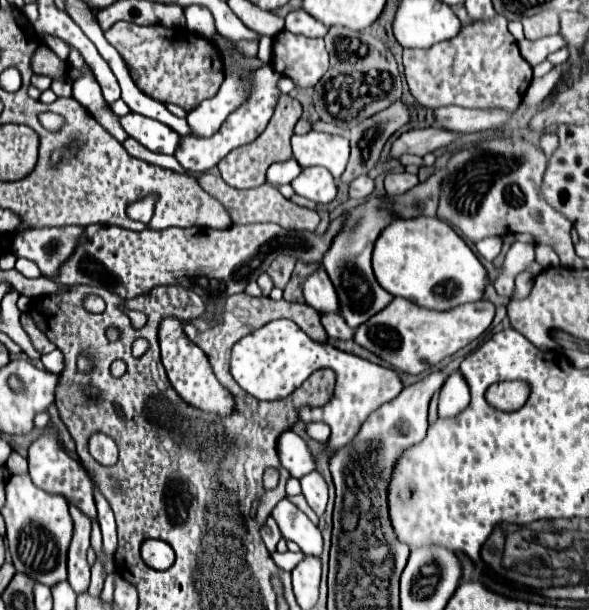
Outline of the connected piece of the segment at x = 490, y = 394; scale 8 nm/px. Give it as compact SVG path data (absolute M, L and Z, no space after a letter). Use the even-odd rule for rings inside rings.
M504 381L494 383L486 391L486 399L490 405L494 405L500 411L516 411L524 405L524 401L530 395L530 387L524 381Z

